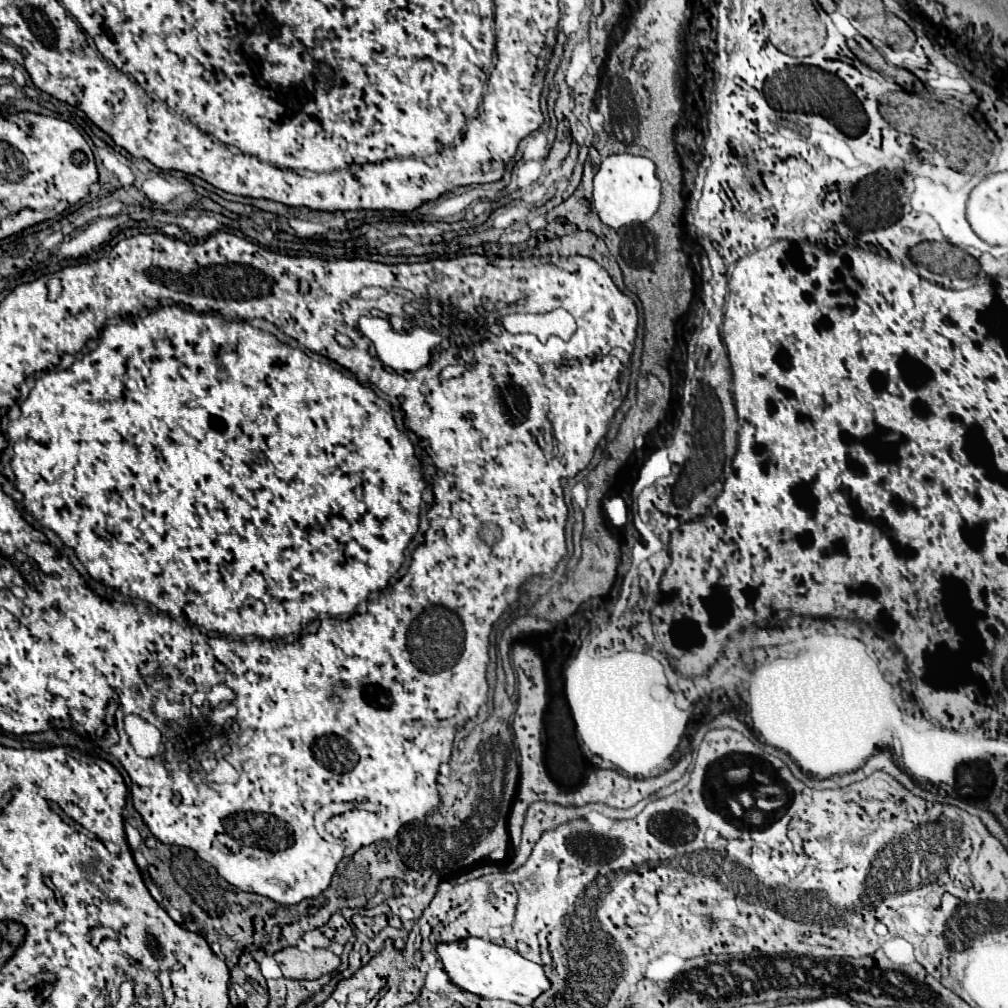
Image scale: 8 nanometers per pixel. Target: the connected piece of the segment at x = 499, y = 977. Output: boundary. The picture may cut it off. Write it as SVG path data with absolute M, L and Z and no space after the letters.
M466 937L454 943L440 943L436 947L436 953L444 965L446 975L456 987L486 999L506 999L518 1005L528 1005L550 987L550 981L540 965L524 959L518 951L500 947L480 937Z

